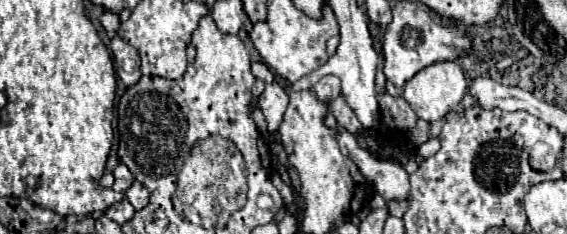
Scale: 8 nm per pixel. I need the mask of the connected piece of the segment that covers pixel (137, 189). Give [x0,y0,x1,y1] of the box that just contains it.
[126,181,148,211]

